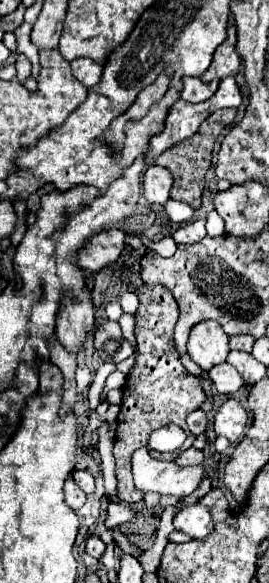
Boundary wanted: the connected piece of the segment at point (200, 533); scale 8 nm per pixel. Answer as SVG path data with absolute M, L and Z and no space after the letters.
M194 504L176 514L174 526L176 526L176 530L190 534L192 538L206 538L212 532L214 522L212 522L212 514L206 506Z

